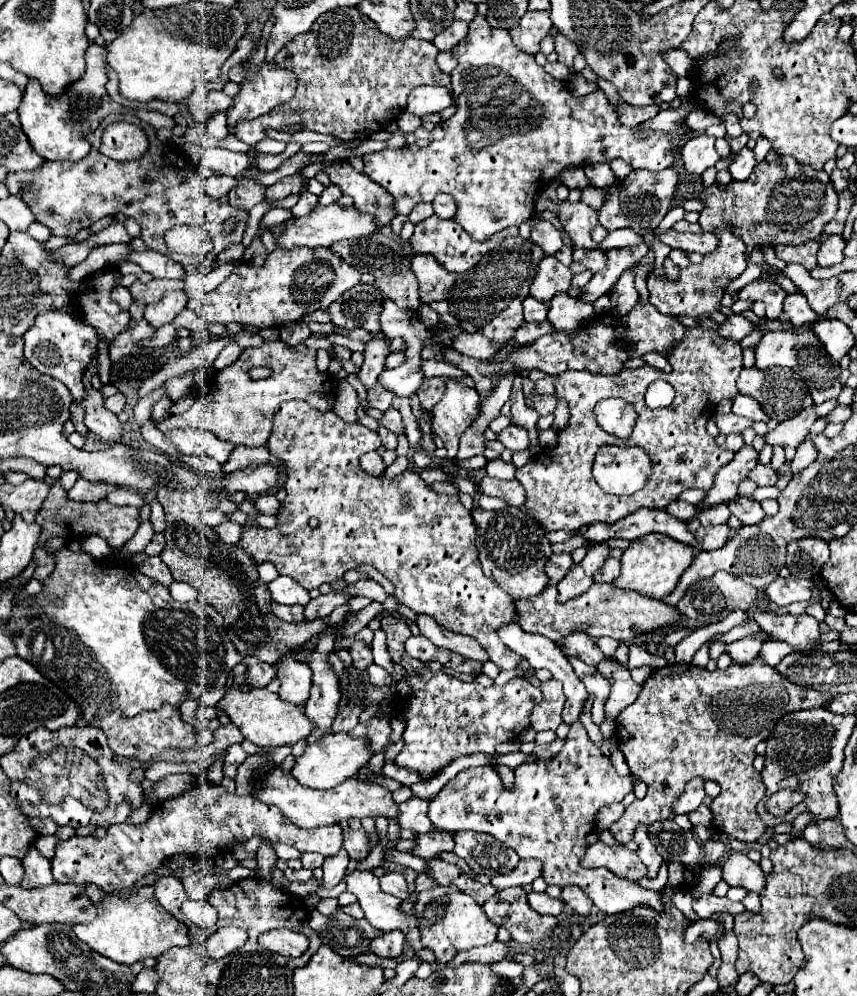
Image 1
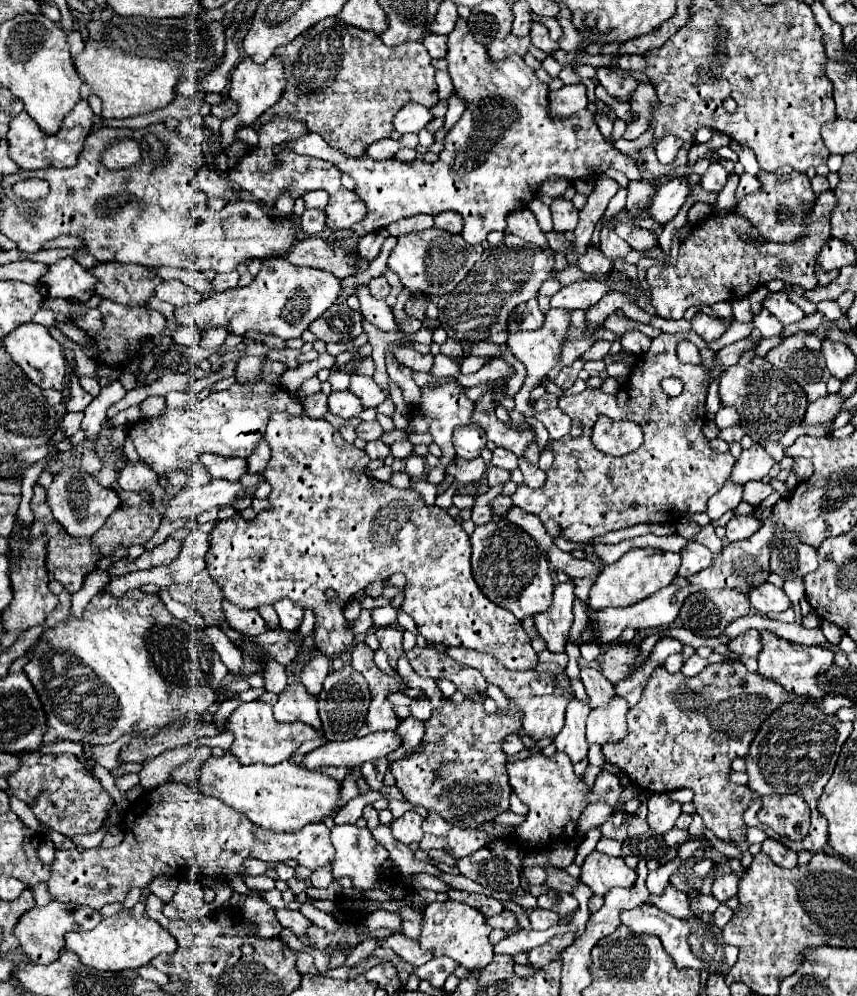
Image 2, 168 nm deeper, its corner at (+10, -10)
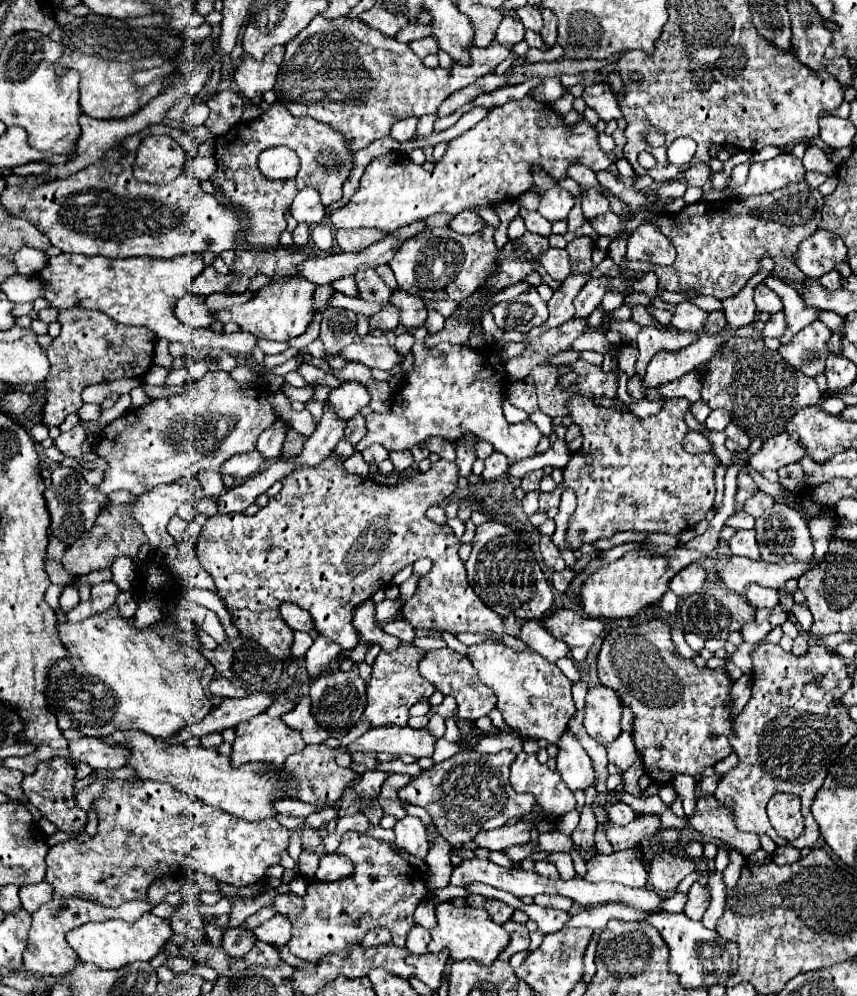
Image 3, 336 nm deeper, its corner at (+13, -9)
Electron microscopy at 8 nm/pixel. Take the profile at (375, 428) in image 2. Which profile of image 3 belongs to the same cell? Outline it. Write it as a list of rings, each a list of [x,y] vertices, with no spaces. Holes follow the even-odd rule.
[[[355,415],[353,419],[347,421],[347,427],[345,427],[345,437],[357,445],[367,433],[367,425],[365,425],[365,417],[363,415]]]

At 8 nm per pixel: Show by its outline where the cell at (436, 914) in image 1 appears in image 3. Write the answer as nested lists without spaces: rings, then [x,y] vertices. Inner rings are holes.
[[[445,901],[435,907],[435,913],[437,913],[437,925],[431,929],[431,937],[433,937],[429,943],[431,953],[449,949],[453,961],[477,959],[483,965],[487,965],[497,959],[497,955],[503,951],[503,947],[507,947],[507,941],[509,941],[507,931],[503,929],[503,925],[491,921],[487,911],[483,911],[483,909],[475,909],[469,905],[457,907],[457,905]]]

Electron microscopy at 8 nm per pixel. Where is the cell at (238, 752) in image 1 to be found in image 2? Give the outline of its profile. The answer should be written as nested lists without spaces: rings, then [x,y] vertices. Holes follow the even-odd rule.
[[[224,730],[222,734],[218,734],[218,736],[214,737],[202,737],[198,739],[198,744],[213,747],[224,748],[226,752],[228,752],[228,748],[232,746],[232,742],[234,742],[234,736],[232,736],[232,732],[230,730]]]

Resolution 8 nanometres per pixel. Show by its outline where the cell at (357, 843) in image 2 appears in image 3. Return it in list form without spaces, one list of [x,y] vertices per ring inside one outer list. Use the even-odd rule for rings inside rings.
[[[355,831],[343,833],[337,853],[355,863],[355,871],[347,879],[316,882],[303,897],[279,895],[273,903],[275,911],[287,915],[293,923],[293,937],[287,943],[291,953],[303,961],[319,963],[335,951],[351,951],[367,931],[377,927],[389,929],[393,943],[405,947],[405,937],[415,925],[413,911],[427,893],[419,869],[401,859],[389,843]]]

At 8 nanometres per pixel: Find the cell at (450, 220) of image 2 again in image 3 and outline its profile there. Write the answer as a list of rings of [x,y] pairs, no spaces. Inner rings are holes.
[[[463,211],[453,215],[453,219],[449,221],[449,229],[457,231],[457,233],[477,233],[479,229],[483,229],[483,219],[473,213],[473,211]]]

